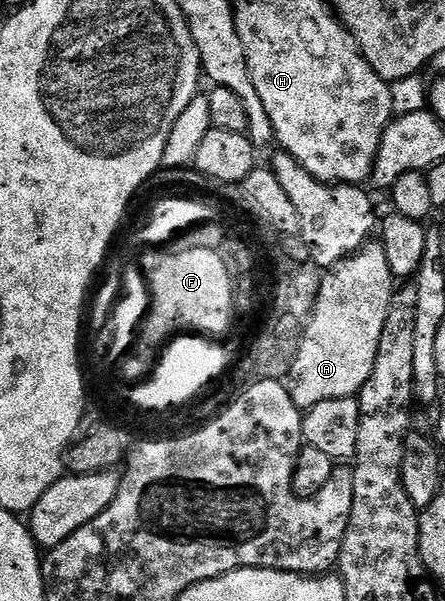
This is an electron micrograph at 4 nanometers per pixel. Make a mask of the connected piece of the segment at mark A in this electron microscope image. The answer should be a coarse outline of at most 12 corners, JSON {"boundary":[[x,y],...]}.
{"boundary":[[382,243],[323,272],[286,381],[358,397],[397,291]]}

